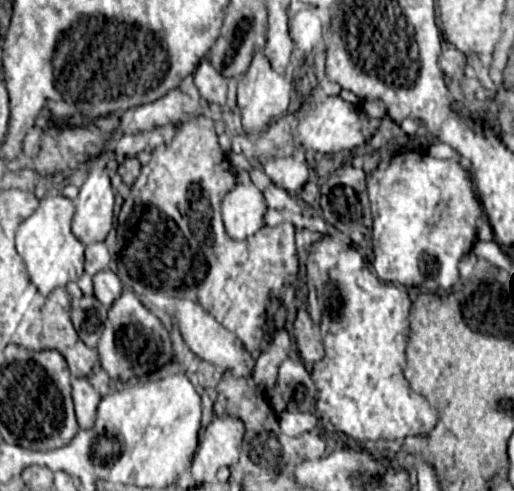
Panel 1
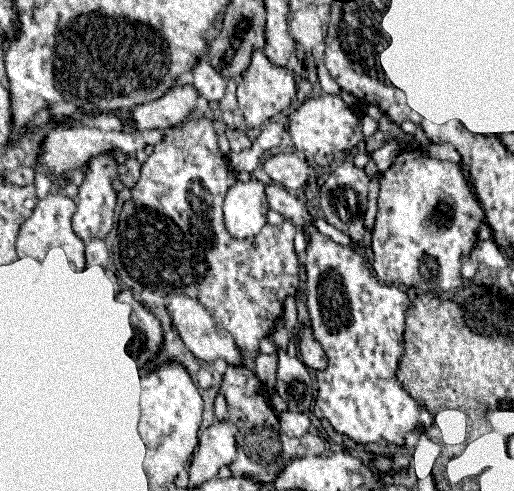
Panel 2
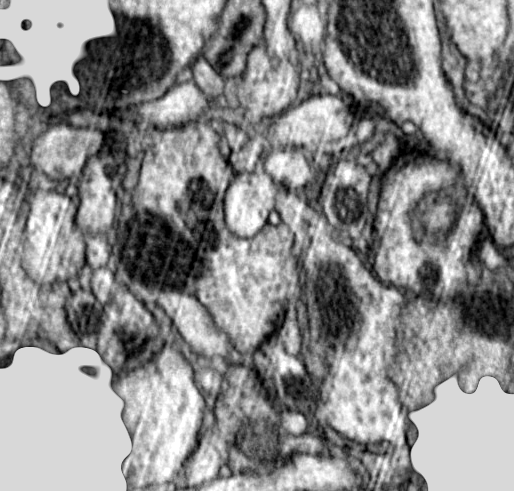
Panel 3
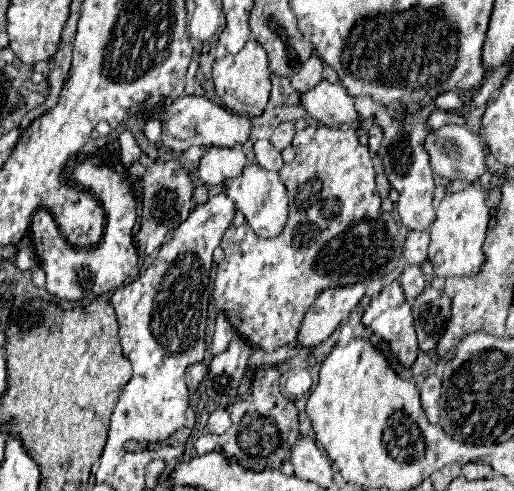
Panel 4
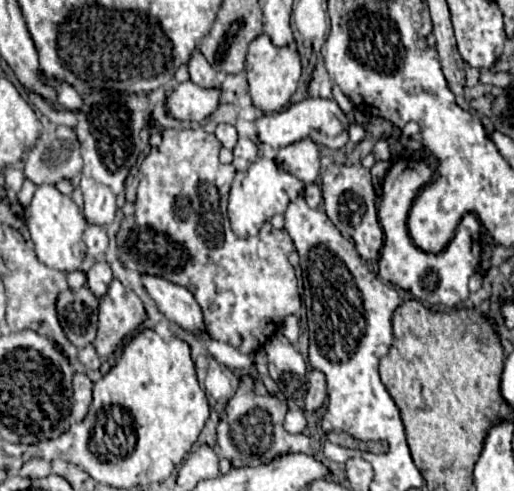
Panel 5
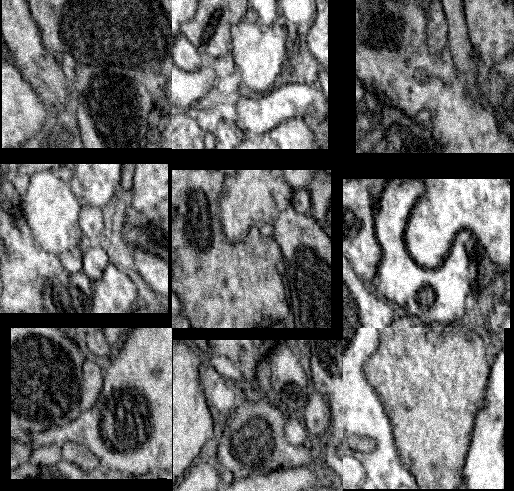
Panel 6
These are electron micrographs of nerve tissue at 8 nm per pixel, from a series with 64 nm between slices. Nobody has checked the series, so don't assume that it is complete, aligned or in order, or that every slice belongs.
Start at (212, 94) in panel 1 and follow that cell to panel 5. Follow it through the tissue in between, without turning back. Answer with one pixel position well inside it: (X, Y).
(201, 73)

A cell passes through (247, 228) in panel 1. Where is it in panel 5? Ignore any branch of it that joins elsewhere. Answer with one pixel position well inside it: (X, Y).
(264, 190)

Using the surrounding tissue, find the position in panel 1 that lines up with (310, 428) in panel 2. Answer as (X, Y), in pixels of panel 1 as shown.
(310, 428)

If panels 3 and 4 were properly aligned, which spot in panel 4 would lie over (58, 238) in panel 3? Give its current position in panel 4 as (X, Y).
(455, 238)

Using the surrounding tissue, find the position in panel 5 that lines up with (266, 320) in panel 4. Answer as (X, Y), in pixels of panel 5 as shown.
(247, 320)

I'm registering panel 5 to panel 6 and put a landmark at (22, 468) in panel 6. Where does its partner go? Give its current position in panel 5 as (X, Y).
(12, 480)

